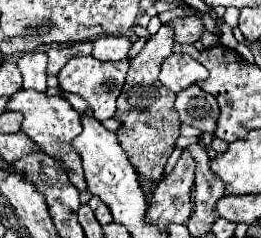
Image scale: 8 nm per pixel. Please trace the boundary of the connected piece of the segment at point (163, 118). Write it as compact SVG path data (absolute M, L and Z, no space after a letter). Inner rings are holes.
M162 25L160 31L146 41L138 57L130 61L126 83L118 97L118 111L114 115L122 123L116 135L122 149L128 153L130 163L134 165L138 175L152 181L160 181L160 177L164 175L166 161L174 151L176 139L180 137L180 117L178 111L174 109L176 95L168 91L158 79L160 65L166 59L166 55L172 53L172 45L174 45L174 31L170 25Z

